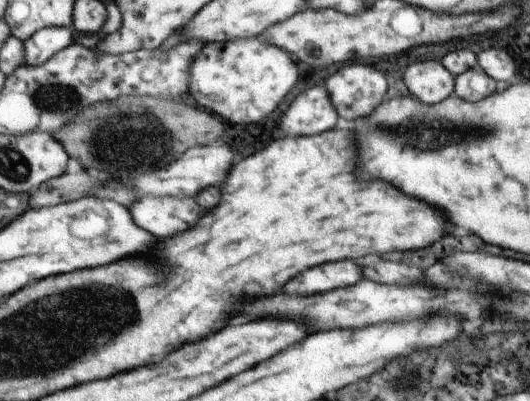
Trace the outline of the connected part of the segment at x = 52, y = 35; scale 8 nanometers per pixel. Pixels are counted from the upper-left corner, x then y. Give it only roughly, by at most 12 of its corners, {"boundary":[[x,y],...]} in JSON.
{"boundary":[[73,27],[43,28],[25,46],[37,67],[73,43]]}

